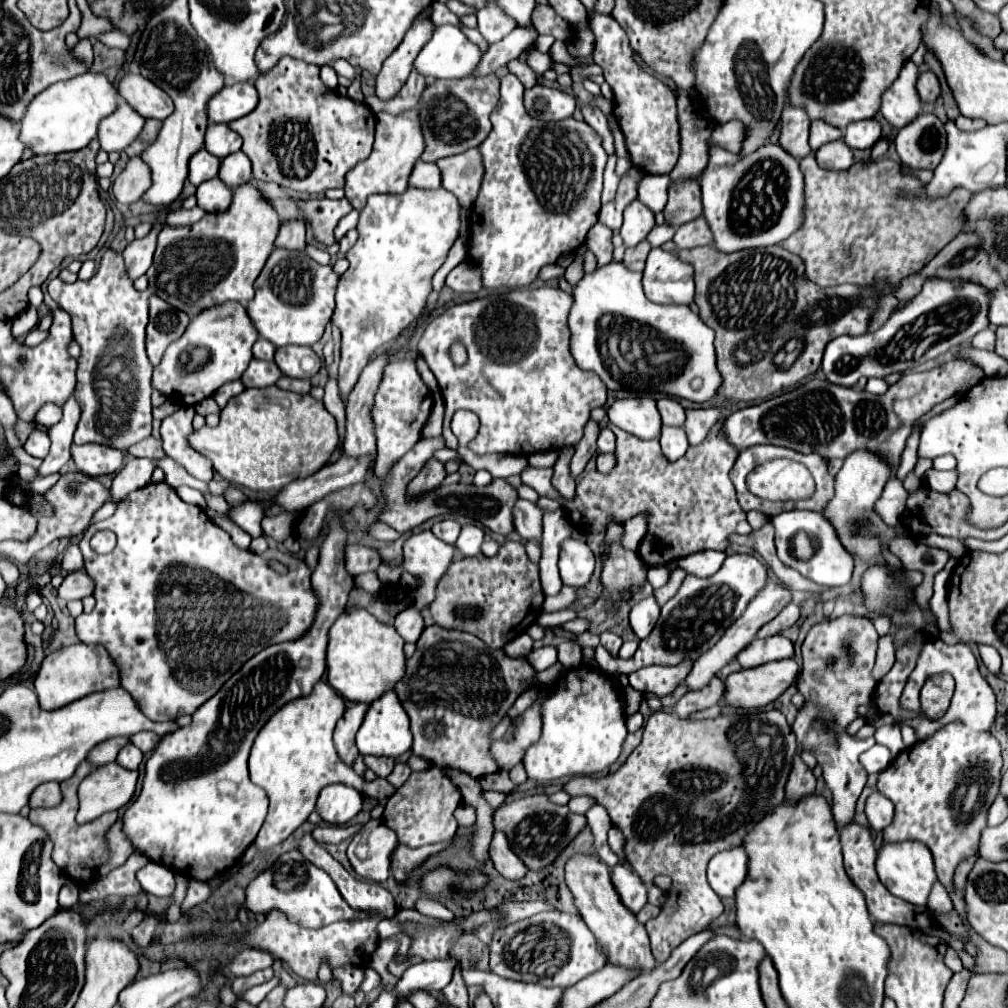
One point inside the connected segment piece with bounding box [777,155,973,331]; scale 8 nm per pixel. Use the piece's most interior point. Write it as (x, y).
(855, 229)

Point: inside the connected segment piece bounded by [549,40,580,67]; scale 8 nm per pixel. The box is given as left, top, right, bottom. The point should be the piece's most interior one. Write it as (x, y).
(558, 52)

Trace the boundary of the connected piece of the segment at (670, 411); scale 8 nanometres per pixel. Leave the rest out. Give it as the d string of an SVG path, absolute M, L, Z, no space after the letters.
M657 399L657 409L661 413L663 425L673 425L673 427L681 427L685 423L685 409L673 401L673 399Z

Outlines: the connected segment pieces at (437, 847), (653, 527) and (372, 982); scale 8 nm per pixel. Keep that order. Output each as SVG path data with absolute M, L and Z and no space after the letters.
M453 839L443 841L443 843L435 843L435 845L423 845L419 849L411 849L411 847L399 843L399 847L395 847L395 855L391 857L391 873L393 873L395 881L405 885L415 867L419 867L431 855L449 849L451 845L453 845Z
M721 417L715 431L711 431L703 443L689 447L687 455L675 463L665 459L657 439L643 441L631 433L615 429L615 467L607 475L599 471L585 473L577 483L575 499L571 501L565 501L551 485L553 469L529 467L521 473L521 481L533 487L541 497L545 495L559 501L569 523L585 535L605 533L607 519L619 519L619 523L625 523L627 519L645 513L647 533L637 549L645 567L669 565L671 561L703 549L727 551L729 537L733 533L749 535L751 525L745 519L745 511L737 503L735 487L729 479L729 471L739 451L725 439L723 421L725 419Z
M367 969L367 971L365 971L365 981L363 981L363 985L361 985L361 991L369 993L369 991L373 991L375 987L379 987L379 975L377 975L373 969Z

